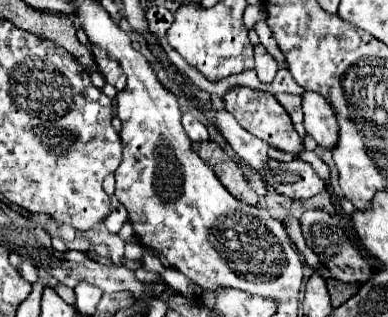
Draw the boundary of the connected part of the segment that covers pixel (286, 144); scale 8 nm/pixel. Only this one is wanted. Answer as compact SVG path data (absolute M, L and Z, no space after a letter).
M234 87L230 91L226 91L226 95L222 97L224 101L224 109L228 113L232 113L236 117L236 121L248 131L252 133L254 137L266 141L268 145L276 147L276 149L282 149L282 151L290 151L294 155L298 155L302 151L302 139L298 137L298 133L294 131L292 123L290 123L290 117L286 115L284 107L270 95L270 93L264 93L264 91L256 91L256 89L250 89L250 87Z

